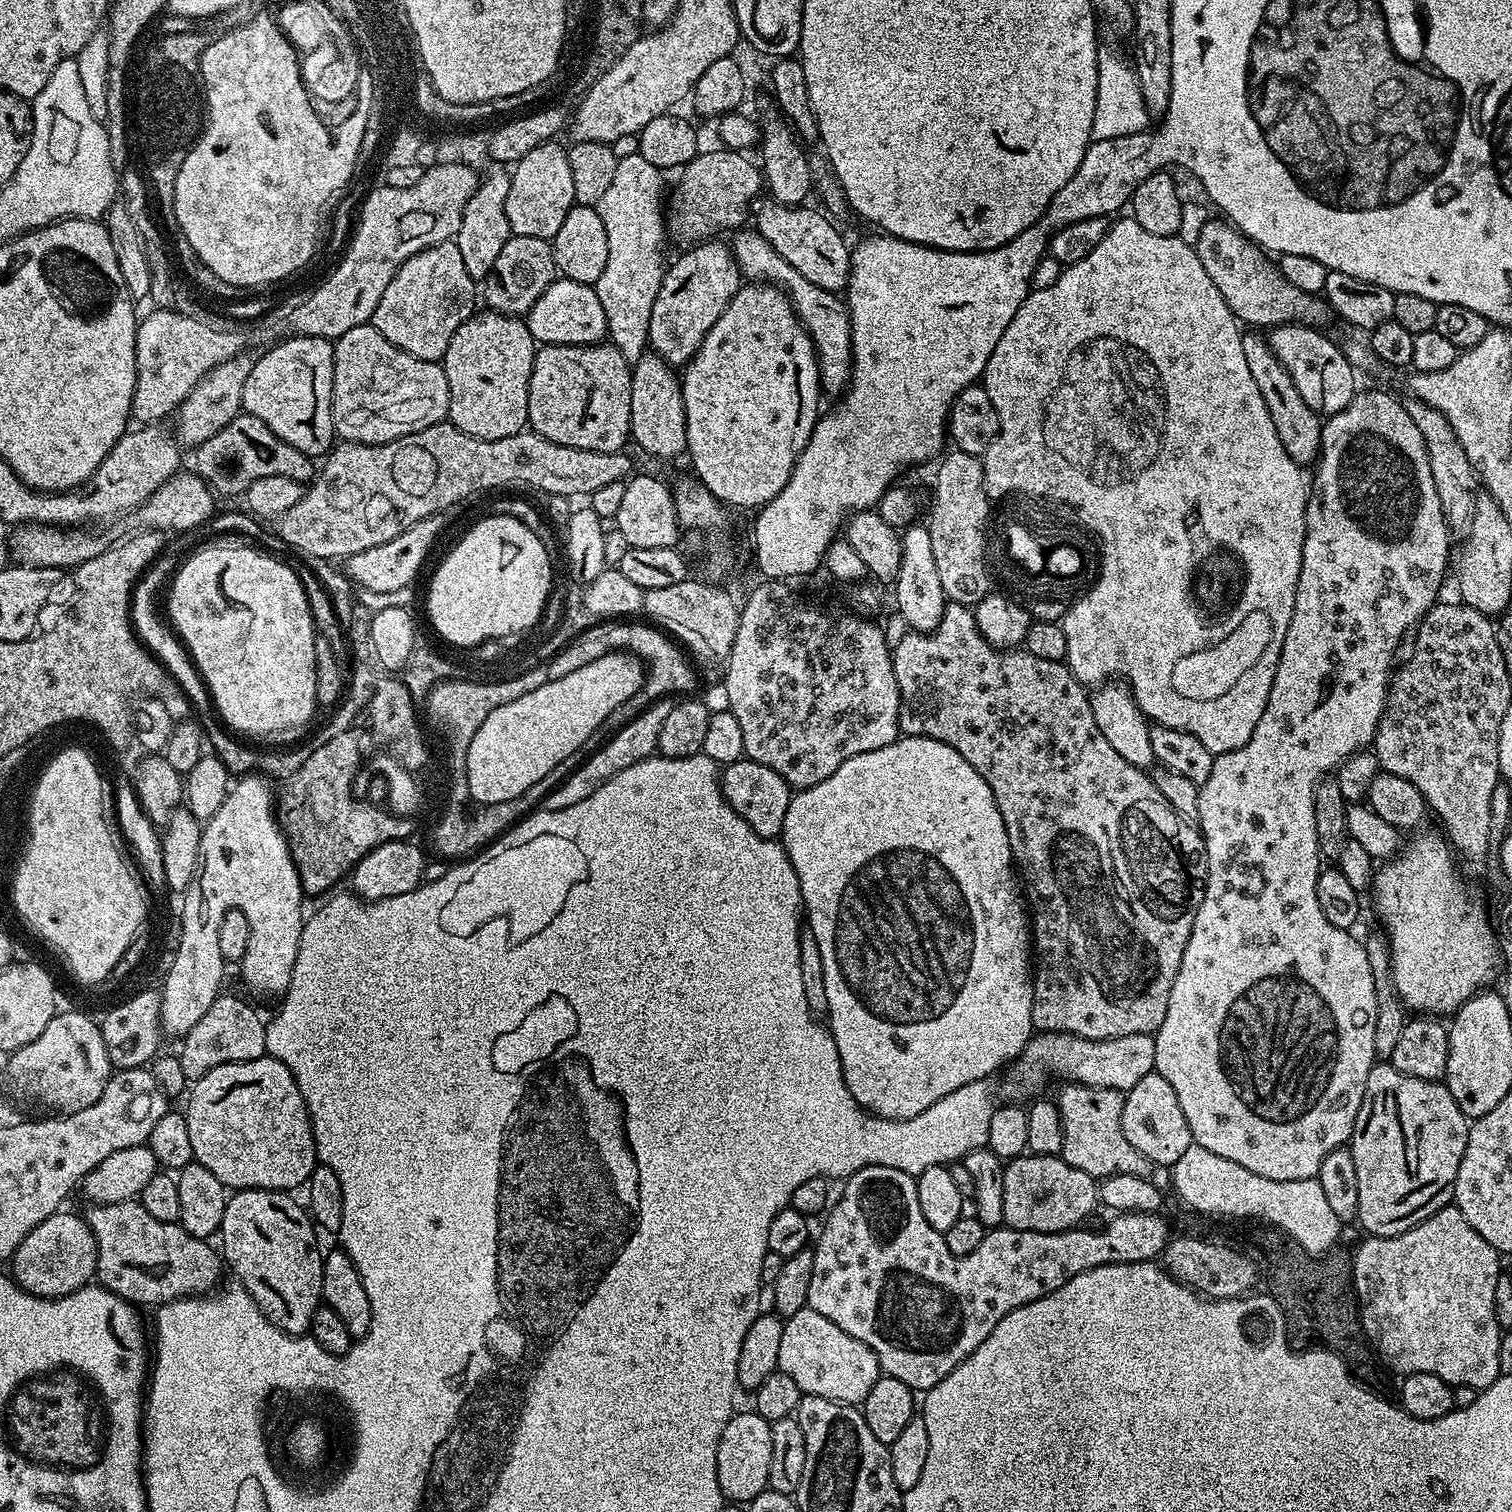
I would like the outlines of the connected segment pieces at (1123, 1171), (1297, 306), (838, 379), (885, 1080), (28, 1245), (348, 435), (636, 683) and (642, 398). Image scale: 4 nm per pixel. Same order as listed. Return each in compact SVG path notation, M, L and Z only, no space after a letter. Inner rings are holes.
M1075 1082L1059 1085L1060 1093L1054 1096L1062 1118L1062 1150L1060 1156L1070 1166L1086 1170L1097 1178L1114 1175L1151 1177L1154 1166L1122 1134L1122 1106L1125 1093L1113 1088L1095 1088Z
M1208 220L1201 226L1194 247L1206 274L1210 274L1210 282L1218 286L1218 294L1226 298L1226 306L1230 306L1237 321L1256 330L1271 330L1278 324L1297 322L1324 326L1330 317L1327 303L1313 293L1298 290L1298 286L1290 286L1290 282L1282 278L1279 267L1273 261L1271 264L1269 257L1239 228L1220 220Z
M740 230L730 240L732 257L740 267L741 277L748 282L775 284L788 295L788 301L796 309L796 316L812 336L816 347L816 361L820 364L820 387L825 393L839 397L847 389L848 379L852 377L852 323L847 303L837 293L828 292L822 286L814 286L810 278L802 278L778 250L762 234L755 230Z
M901 735L890 746L882 746L878 750L858 754L854 758L842 762L842 766L838 766L838 770L834 770L834 774L830 774L830 778L822 778L822 782L818 782L809 788L799 789L793 795L790 807L786 810L786 822L782 822L779 839L788 852L790 862L794 866L794 874L798 874L802 912L806 917L807 931L814 934L814 938L818 942L818 950L822 954L822 971L826 973L826 1002L828 1003L826 1024L838 1046L838 1054L844 1070L844 1081L850 1090L850 1094L854 1094L854 1098L867 1112L873 1112L875 1116L890 1118L891 1120L914 1118L918 1114L922 1114L922 1110L930 1110L930 1106L934 1106L934 1102L938 1102L938 1098L946 1098L946 1094L954 1094L954 1090L958 1090L958 1086L987 1080L993 1075L991 1072L998 1071L1003 1064L1008 1066L1015 1061L1034 1035L1032 1027L1034 968L1030 963L1030 953L1034 948L1034 937L1030 931L1030 912L1026 907L1026 900L1022 895L1017 873L1014 871L1010 838L1006 834L1002 814L994 802L994 794L990 790L990 786L986 786L986 778L982 778L982 774L978 774L978 770L974 770L974 766L970 766L970 762L966 762L966 758L962 758L962 754L958 754L958 750L951 748L947 742L938 742L934 738Z
M61 1210L38 1222L38 1226L22 1238L10 1261L10 1275L22 1290L56 1300L85 1287L95 1277L97 1262L98 1246L87 1219Z
M371 322L362 326L354 326L354 330L346 330L346 334L342 334L335 340L332 350L332 421L334 422L334 430L337 437L341 441L353 440L359 444L385 444L391 440L402 438L406 434L414 434L418 430L426 430L426 426L434 426L441 423L448 415L449 406L450 386L446 382L443 363L435 360L414 358L414 354L406 354L406 350L398 350L398 346L394 346L386 338L382 338L380 331Z
M623 650L611 652L578 666L566 678L546 680L544 685L522 694L522 698L490 710L490 718L478 726L466 754L466 778L472 799L478 804L510 802L526 794L534 782L549 779L563 760L579 753L586 738L606 722L610 710L644 685L645 675L639 656Z
M646 352L633 365L631 376L631 439L648 454L658 458L683 455L687 449L685 400L681 379L675 369L653 352Z

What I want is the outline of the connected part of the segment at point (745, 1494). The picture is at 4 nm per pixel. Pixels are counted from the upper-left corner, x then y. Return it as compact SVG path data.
M754 1410L737 1411L726 1422L726 1430L722 1430L722 1438L718 1438L718 1486L722 1490L725 1501L737 1500L741 1506L747 1505L758 1494L768 1488L770 1474L770 1430L771 1423L762 1418Z

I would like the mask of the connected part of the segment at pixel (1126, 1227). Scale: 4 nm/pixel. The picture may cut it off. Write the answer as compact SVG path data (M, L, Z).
M871 1164L862 1170L853 1172L843 1181L843 1184L844 1193L841 1194L840 1201L837 1204L835 1201L831 1205L830 1211L827 1213L827 1216L829 1215L828 1221L825 1222L824 1229L821 1230L816 1244L814 1240L812 1248L814 1274L810 1274L808 1307L818 1310L818 1314L823 1314L825 1318L830 1318L830 1322L834 1322L834 1326L846 1330L846 1334L850 1334L850 1338L858 1338L866 1346L870 1346L870 1350L874 1350L874 1354L878 1358L883 1375L893 1376L906 1382L906 1386L910 1386L920 1394L929 1392L931 1388L938 1386L938 1382L942 1382L942 1378L946 1378L946 1374L953 1372L963 1360L970 1354L974 1354L974 1350L978 1350L978 1346L982 1346L982 1342L986 1342L990 1330L994 1330L994 1326L998 1326L998 1322L1002 1322L1002 1318L1006 1318L1006 1314L1010 1314L1038 1298L1048 1296L1070 1278L1082 1274L1087 1268L1097 1268L1103 1264L1133 1264L1147 1260L1155 1261L1163 1253L1170 1239L1168 1224L1163 1220L1162 1215L1155 1212L1121 1212L1113 1215L1113 1220L1101 1232L1080 1232L1084 1230L1050 1233L1023 1232L1017 1228L1001 1226L985 1231L982 1246L978 1246L978 1250L974 1250L974 1254L955 1256L950 1254L950 1246L946 1246L944 1233L934 1230L934 1226L930 1226L930 1222L926 1222L926 1218L922 1218L922 1206L918 1206L916 1177L906 1174L902 1170L894 1170L894 1166Z

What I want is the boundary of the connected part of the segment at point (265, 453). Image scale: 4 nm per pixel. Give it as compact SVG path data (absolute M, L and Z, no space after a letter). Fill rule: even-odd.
M241 414L235 416L229 424L222 426L214 438L206 438L195 449L196 465L194 471L211 487L213 493L224 496L236 496L247 493L249 486L258 478L281 476L291 480L308 482L315 477L318 468L313 457L294 450L290 442L284 442L258 418ZM221 492L221 493L220 493Z

